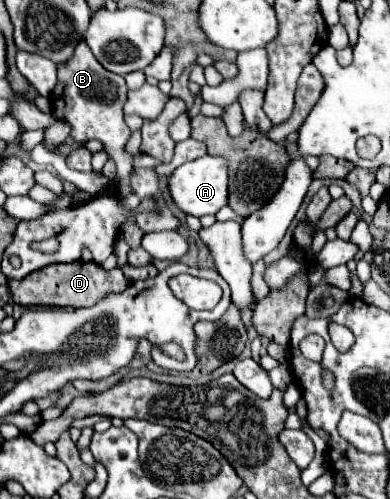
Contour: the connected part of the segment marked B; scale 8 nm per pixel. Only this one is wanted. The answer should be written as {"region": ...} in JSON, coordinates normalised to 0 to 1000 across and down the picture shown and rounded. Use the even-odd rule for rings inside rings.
{"region":[[[215,82],[200,86],[190,114],[164,134],[149,134],[149,170],[128,190],[133,226],[149,238],[174,242],[185,251],[185,267],[179,267],[185,279],[210,287],[231,279],[251,279],[267,287],[272,307],[292,319],[303,335],[292,367],[308,387],[328,383],[328,351],[338,347],[338,311],[323,303],[323,283],[338,263],[318,246],[318,226],[313,226],[323,190],[328,190],[328,174],[318,154],[267,138],[246,122],[236,102],[226,102],[226,90]]]}

